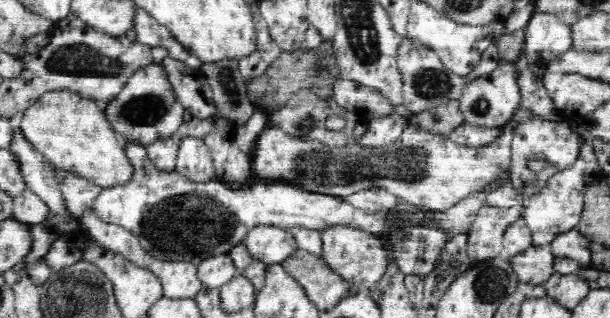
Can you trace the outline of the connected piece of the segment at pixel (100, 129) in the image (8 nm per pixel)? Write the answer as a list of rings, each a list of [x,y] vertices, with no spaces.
[[[57,89],[43,93],[24,110],[21,126],[26,139],[55,168],[84,175],[104,188],[126,182],[132,174],[132,165],[125,155],[125,148],[106,120],[103,106],[81,98],[72,90]]]

